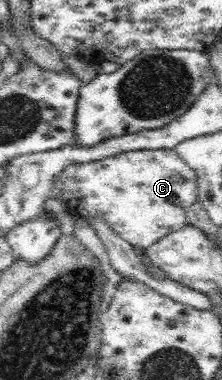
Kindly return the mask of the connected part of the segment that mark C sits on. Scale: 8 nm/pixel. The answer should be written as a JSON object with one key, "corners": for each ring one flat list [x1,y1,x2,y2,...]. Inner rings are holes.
{"corners":[[174,149,133,150,105,157,97,161,86,161,68,165,54,179,50,197,62,199,72,215,87,219,104,219,117,234,140,252,147,250,165,235,182,229,189,219,185,212,198,199,197,176,193,168]]}

